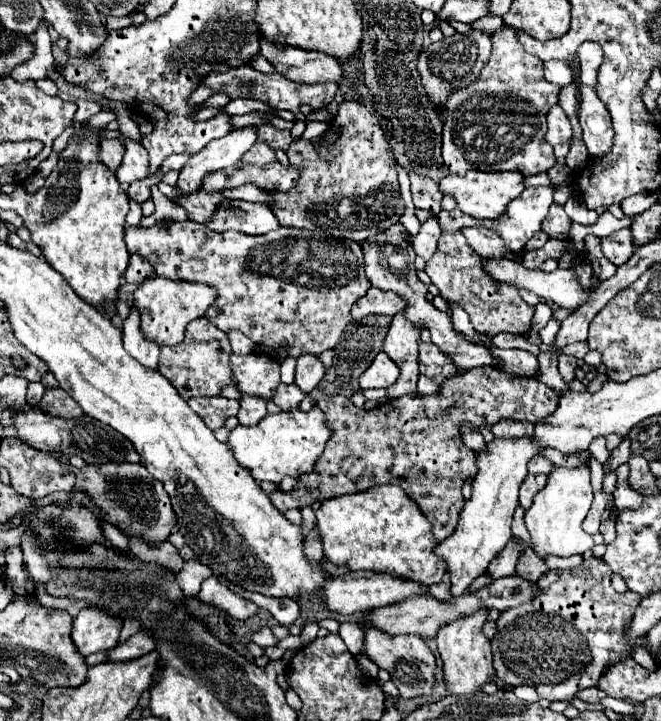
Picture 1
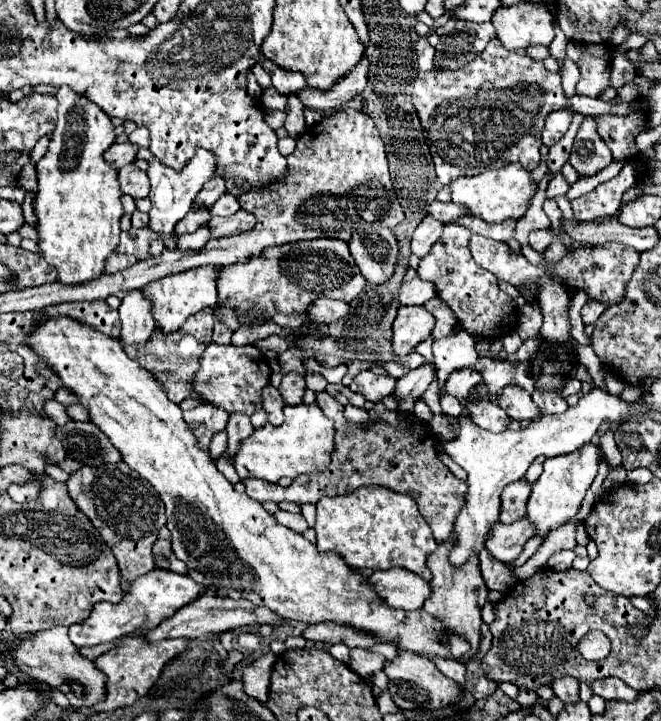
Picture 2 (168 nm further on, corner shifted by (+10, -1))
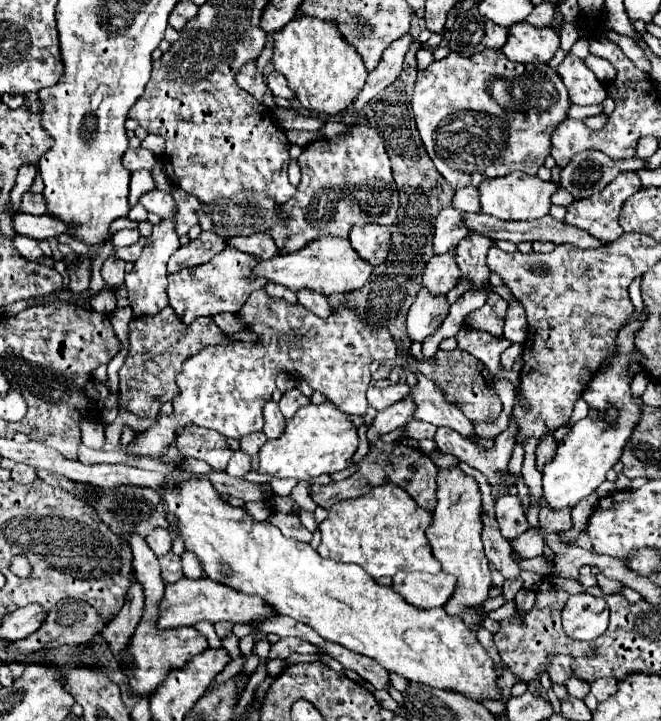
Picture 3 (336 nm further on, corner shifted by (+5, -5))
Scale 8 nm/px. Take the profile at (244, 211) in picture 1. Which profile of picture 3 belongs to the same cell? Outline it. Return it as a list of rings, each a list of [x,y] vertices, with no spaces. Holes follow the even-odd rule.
[[[255,232],[249,238],[235,236],[235,238],[229,240],[229,244],[237,246],[241,252],[247,252],[247,254],[259,258],[259,260],[269,260],[269,258],[273,258],[273,256],[279,254],[279,250],[277,250],[277,246],[275,246],[275,242],[273,242],[273,238],[269,234]]]

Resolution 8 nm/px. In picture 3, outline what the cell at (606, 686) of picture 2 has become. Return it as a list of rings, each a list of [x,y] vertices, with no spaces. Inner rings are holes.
[[[599,678],[591,684],[591,694],[601,702],[607,700],[611,694],[617,692],[617,680],[613,678]]]

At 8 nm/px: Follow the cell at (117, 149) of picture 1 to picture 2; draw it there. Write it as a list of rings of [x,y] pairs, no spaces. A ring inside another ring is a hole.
[[[114,142],[106,152],[104,152],[104,160],[114,166],[114,168],[122,168],[124,164],[130,164],[136,160],[136,152],[138,152],[138,146],[132,144],[132,142]]]

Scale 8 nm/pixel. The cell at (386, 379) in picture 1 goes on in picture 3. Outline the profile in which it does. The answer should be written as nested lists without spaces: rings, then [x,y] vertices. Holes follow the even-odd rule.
[[[395,384],[395,386],[387,386],[387,388],[371,386],[367,390],[367,400],[369,400],[371,408],[385,410],[385,408],[389,408],[395,402],[405,400],[409,396],[409,392],[411,392],[411,388],[407,384]]]

